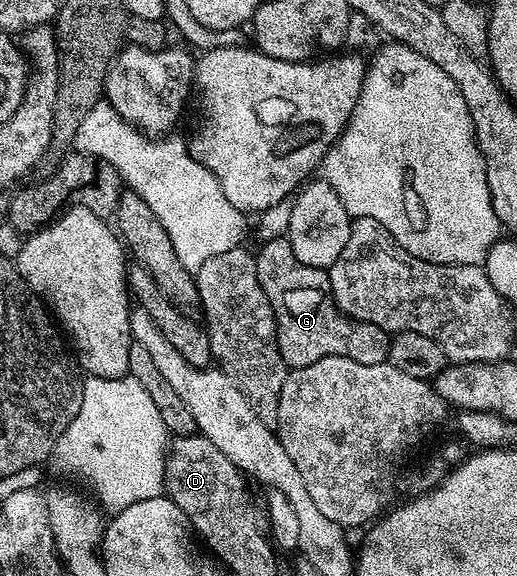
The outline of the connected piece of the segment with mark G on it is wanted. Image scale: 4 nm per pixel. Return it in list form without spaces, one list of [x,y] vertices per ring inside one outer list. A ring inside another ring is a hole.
[[[286,237],[268,240],[259,247],[256,273],[278,322],[278,348],[287,368],[307,367],[324,357],[348,357],[360,365],[389,360],[391,336],[376,325],[349,319],[337,307],[330,292],[329,270],[301,263]]]

